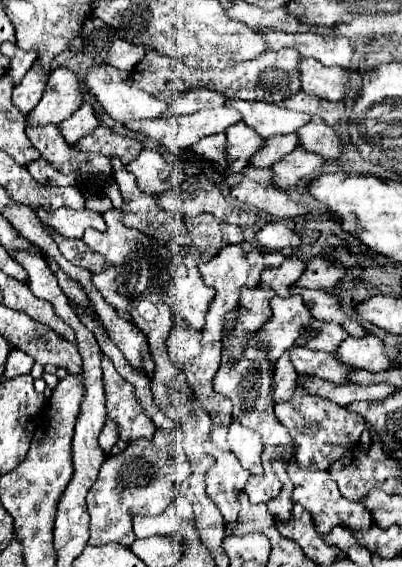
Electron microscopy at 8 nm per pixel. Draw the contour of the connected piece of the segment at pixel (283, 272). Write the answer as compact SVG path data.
M292 254L286 256L282 266L278 268L264 268L262 270L262 286L272 288L280 296L288 296L290 284L294 284L306 270L306 260Z

